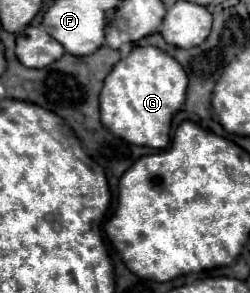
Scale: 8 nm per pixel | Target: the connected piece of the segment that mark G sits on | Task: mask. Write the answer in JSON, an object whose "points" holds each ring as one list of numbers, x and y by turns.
{"points":[[135,46,131,54,119,60,105,78,99,96,101,122,117,138,129,144,163,150,171,142,171,120,185,104,187,82,185,70,173,56,155,46]]}

